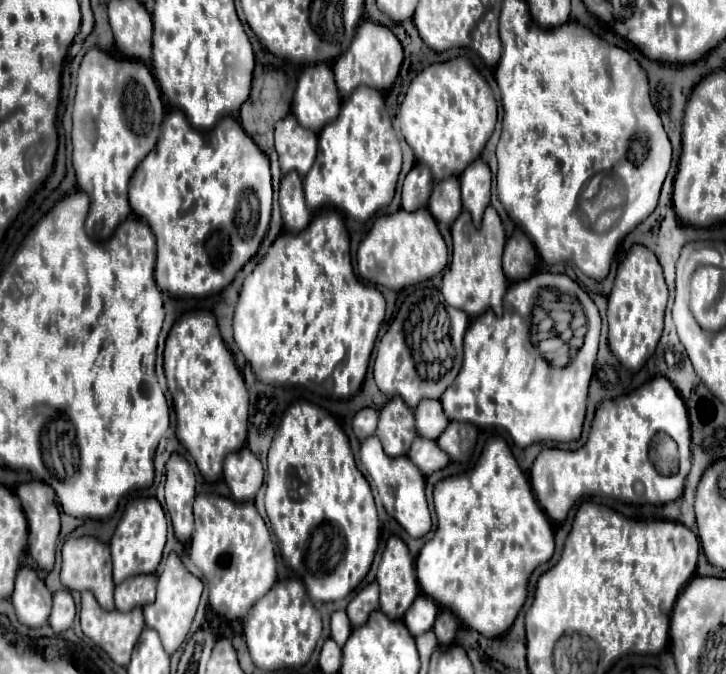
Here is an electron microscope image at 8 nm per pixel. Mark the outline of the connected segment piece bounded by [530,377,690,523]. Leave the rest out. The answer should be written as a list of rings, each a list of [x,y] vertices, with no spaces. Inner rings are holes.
[[[656,377],[652,383],[644,385],[642,389],[638,389],[636,393],[620,399],[620,401],[608,401],[602,403],[596,411],[596,417],[592,421],[592,429],[590,429],[590,437],[586,441],[584,447],[580,447],[578,451],[562,451],[562,449],[544,449],[532,469],[530,469],[530,483],[532,489],[536,493],[536,499],[540,503],[540,507],[546,511],[546,515],[550,519],[554,519],[556,523],[562,523],[568,515],[568,511],[572,509],[572,505],[584,497],[584,495],[594,495],[594,493],[604,493],[610,497],[620,497],[626,499],[630,503],[652,503],[652,505],[664,505],[674,501],[676,497],[680,497],[680,493],[684,493],[684,481],[690,473],[690,421],[688,421],[688,411],[684,401],[680,399],[678,391],[672,387],[672,383],[666,377]],[[664,431],[668,433],[680,449],[680,473],[678,475],[670,475],[664,477],[660,473],[654,473],[654,467],[650,465],[648,459],[648,445],[650,439],[658,433]]]

